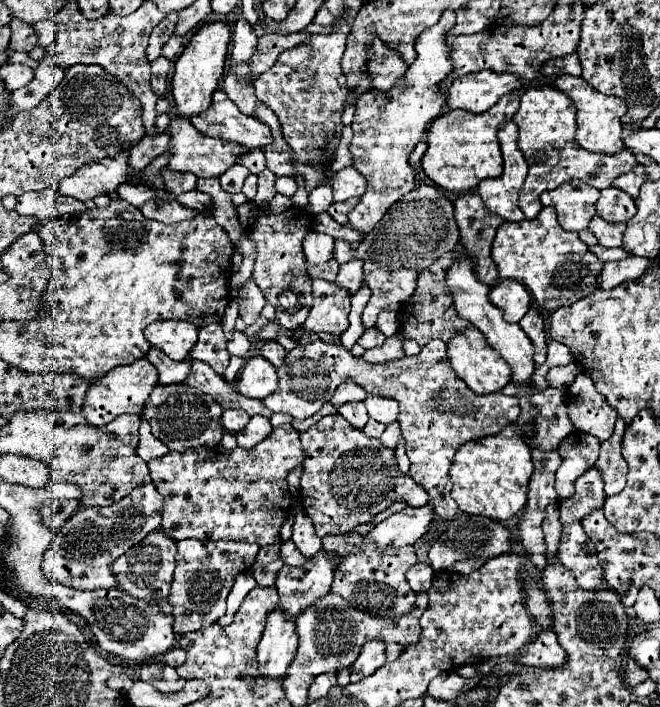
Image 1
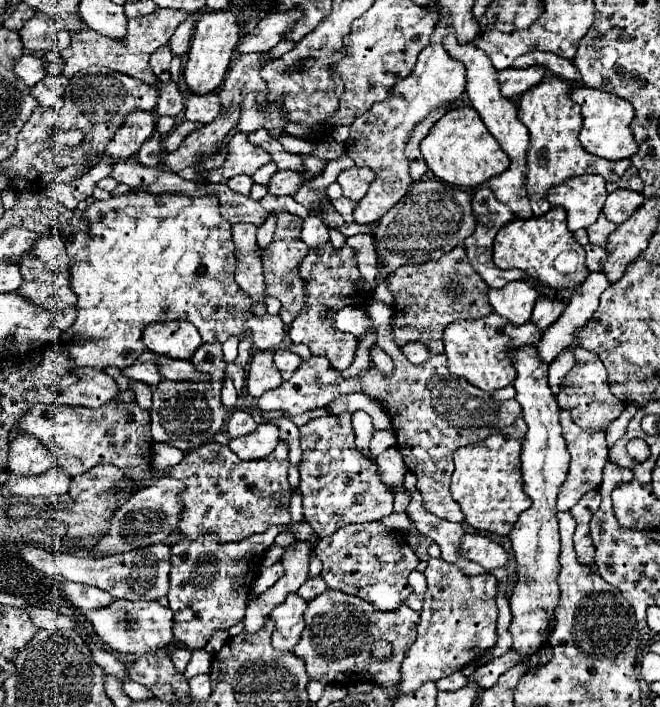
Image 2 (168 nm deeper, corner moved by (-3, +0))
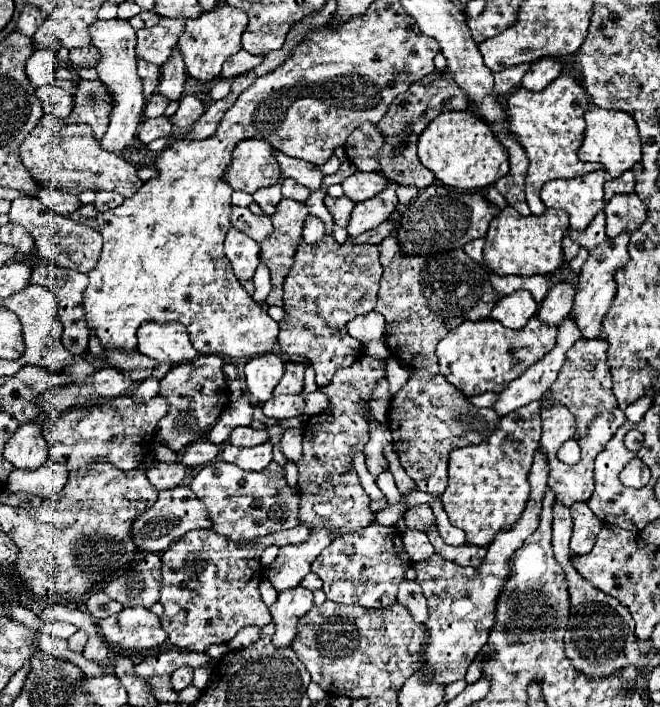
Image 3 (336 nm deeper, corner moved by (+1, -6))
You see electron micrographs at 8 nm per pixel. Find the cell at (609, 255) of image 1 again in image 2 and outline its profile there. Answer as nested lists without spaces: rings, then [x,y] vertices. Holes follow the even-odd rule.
[[[588,243],[584,249],[586,249],[586,269],[588,269],[588,273],[598,271],[598,269],[600,269],[600,263],[608,257],[606,249],[596,247],[596,245],[592,245],[592,243]]]

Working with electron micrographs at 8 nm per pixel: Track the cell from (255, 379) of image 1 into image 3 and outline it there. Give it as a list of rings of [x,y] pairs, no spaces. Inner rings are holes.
[[[278,355],[254,357],[244,365],[246,391],[252,403],[264,403],[272,399],[272,391],[284,375],[284,359]]]

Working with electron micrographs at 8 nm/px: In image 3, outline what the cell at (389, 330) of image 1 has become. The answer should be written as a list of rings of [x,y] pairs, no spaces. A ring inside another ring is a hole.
[[[370,311],[370,313],[364,313],[364,315],[358,315],[356,319],[352,319],[348,323],[348,335],[352,335],[354,339],[358,339],[360,343],[370,343],[370,341],[376,341],[376,339],[382,339],[386,329],[384,329],[384,317],[376,311]]]

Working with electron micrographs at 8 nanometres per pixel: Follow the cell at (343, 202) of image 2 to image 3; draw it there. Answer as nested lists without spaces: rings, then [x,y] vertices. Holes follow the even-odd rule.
[[[326,195],[324,203],[326,203],[328,211],[332,213],[332,217],[334,217],[334,223],[336,223],[338,227],[344,227],[344,229],[346,229],[346,227],[348,227],[348,219],[350,219],[350,213],[352,213],[352,209],[354,209],[354,201],[350,201],[348,197],[340,197],[340,199],[334,199],[334,197]]]

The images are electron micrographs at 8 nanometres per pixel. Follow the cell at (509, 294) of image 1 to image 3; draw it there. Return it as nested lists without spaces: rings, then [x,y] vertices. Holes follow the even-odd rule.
[[[514,291],[510,295],[500,297],[492,307],[492,319],[500,321],[504,327],[522,329],[530,317],[538,311],[538,303],[532,299],[530,291]]]

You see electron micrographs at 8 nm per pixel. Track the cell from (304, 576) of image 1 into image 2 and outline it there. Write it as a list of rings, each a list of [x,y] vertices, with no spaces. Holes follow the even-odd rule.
[[[320,575],[320,577],[308,579],[308,581],[298,589],[298,593],[300,593],[306,601],[312,601],[312,599],[318,597],[320,593],[324,593],[326,589],[328,589],[328,585],[324,585],[324,579],[322,579],[322,575]]]

